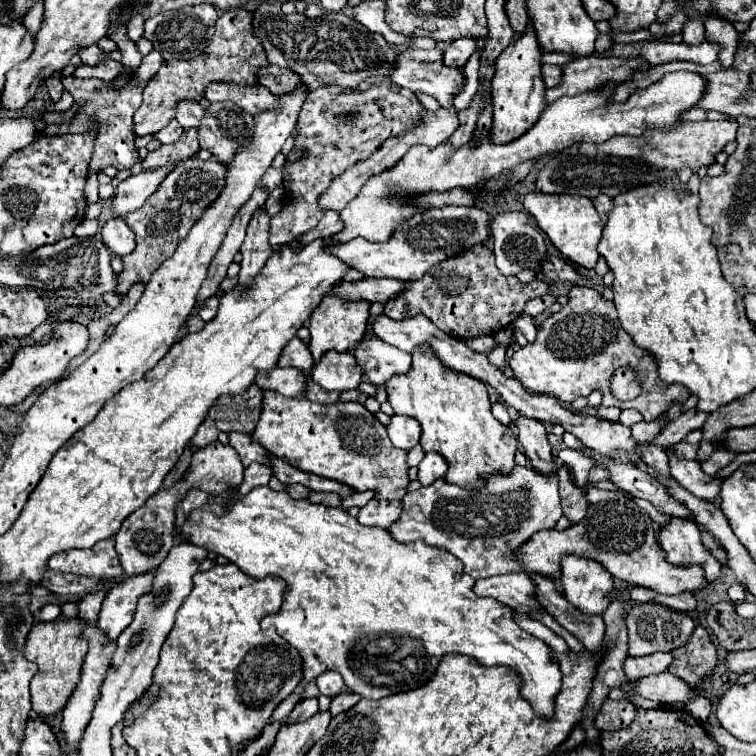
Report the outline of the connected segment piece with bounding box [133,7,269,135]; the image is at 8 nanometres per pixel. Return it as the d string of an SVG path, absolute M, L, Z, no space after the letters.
M245 7L227 9L219 15L215 23L215 35L209 47L193 59L187 61L163 61L161 69L153 75L153 79L143 89L143 103L137 109L135 121L135 135L147 135L161 131L177 113L177 105L187 99L199 103L203 93L211 81L221 83L235 83L235 85L257 85L257 75L261 67L267 67L267 53L263 43L253 35L253 13Z

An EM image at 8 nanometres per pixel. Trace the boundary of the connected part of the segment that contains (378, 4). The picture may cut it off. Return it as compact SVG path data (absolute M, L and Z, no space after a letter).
M363 1L359 5L353 7L353 17L363 23L365 27L369 27L369 31L373 33L381 33L385 35L385 39L389 41L401 41L403 45L413 43L413 37L405 37L405 35L397 35L393 33L387 23L385 23L385 1Z

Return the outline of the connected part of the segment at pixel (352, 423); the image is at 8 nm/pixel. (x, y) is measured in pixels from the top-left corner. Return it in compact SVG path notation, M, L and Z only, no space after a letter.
M263 391L261 419L251 439L305 473L345 483L355 491L373 489L379 499L401 499L409 483L407 453L389 441L385 427L361 403L321 405L303 397L289 399L277 391Z

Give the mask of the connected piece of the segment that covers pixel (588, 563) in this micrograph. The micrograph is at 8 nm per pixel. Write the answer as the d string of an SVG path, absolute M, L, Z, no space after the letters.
M561 559L563 597L585 615L603 615L611 603L613 577L591 559Z

